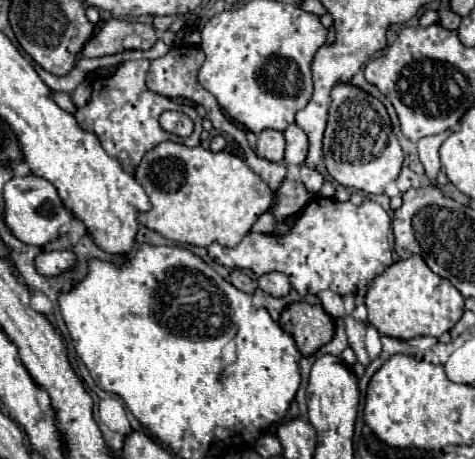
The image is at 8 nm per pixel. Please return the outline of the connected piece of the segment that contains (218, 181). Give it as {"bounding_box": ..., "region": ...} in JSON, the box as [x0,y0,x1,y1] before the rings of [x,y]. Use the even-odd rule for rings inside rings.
{"bounding_box":[134,142,274,248],"region":[[[160,142],[152,150],[148,150],[134,178],[146,190],[152,204],[148,212],[138,214],[138,222],[142,226],[160,232],[164,238],[192,246],[210,246],[212,242],[220,242],[222,246],[228,248],[238,246],[240,240],[250,232],[258,216],[266,212],[268,206],[272,206],[272,194],[274,194],[270,186],[258,174],[254,174],[242,158],[228,152],[212,152],[202,146],[188,148],[178,142]]]}

